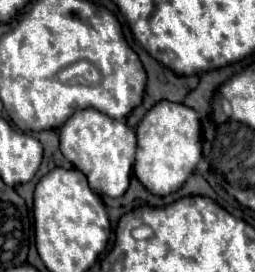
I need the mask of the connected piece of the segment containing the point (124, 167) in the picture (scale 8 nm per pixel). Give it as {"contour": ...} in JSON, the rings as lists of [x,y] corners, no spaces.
{"contour":[[[82,109],[76,111],[62,127],[60,127],[60,151],[64,157],[80,169],[94,193],[102,197],[122,197],[130,183],[130,173],[134,165],[136,151],[136,133],[124,121],[106,117],[98,109]]]}

